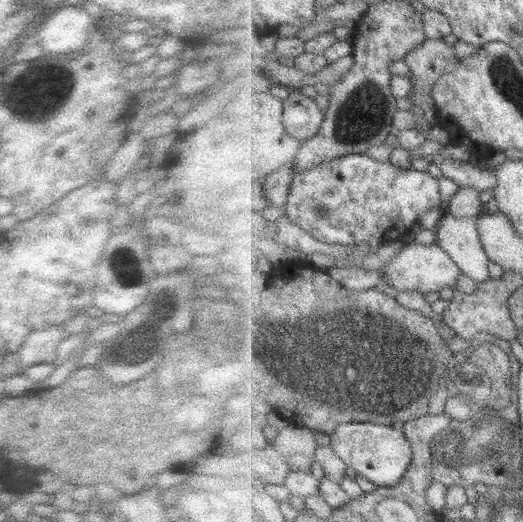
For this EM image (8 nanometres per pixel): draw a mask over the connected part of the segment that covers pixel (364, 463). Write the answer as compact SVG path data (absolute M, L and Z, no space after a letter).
M344 423L331 434L331 447L352 467L356 473L366 477L376 486L398 485L408 473L414 460L414 447L404 428L375 423Z

